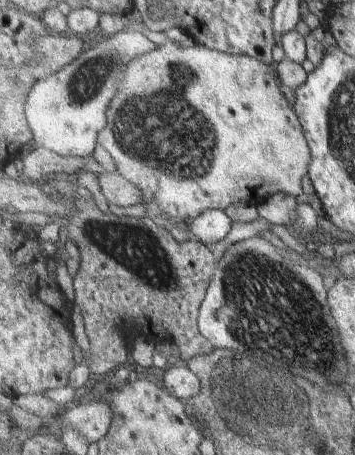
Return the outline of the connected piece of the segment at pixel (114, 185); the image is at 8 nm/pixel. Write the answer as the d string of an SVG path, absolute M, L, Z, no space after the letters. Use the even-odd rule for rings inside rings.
M103 172L97 174L97 182L107 204L134 207L144 204L141 189L122 174Z

